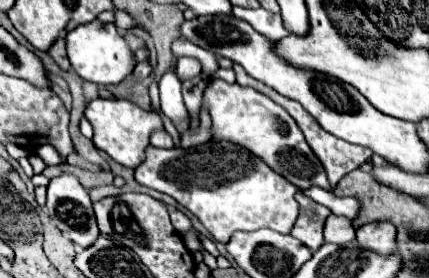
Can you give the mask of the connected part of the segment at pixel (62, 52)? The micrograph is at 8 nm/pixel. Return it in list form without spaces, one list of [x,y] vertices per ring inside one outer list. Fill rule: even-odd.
[[[62,37],[52,45],[50,55],[52,55],[52,59],[60,65],[60,69],[64,69],[64,71],[72,71],[70,63],[68,63],[68,55],[66,55],[66,43],[64,43]]]

